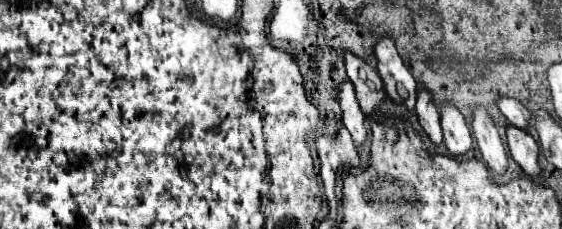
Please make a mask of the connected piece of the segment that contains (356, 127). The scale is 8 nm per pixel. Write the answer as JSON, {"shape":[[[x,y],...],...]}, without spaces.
{"shape":[[[343,83],[341,85],[341,93],[339,93],[339,103],[343,109],[343,125],[347,127],[347,131],[351,133],[353,141],[357,147],[365,145],[367,139],[367,127],[365,127],[365,115],[359,107],[359,101],[355,97],[355,89],[351,87],[351,83]]]}

